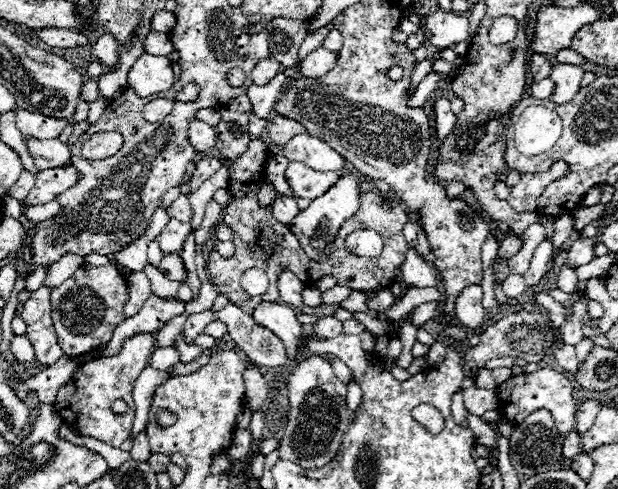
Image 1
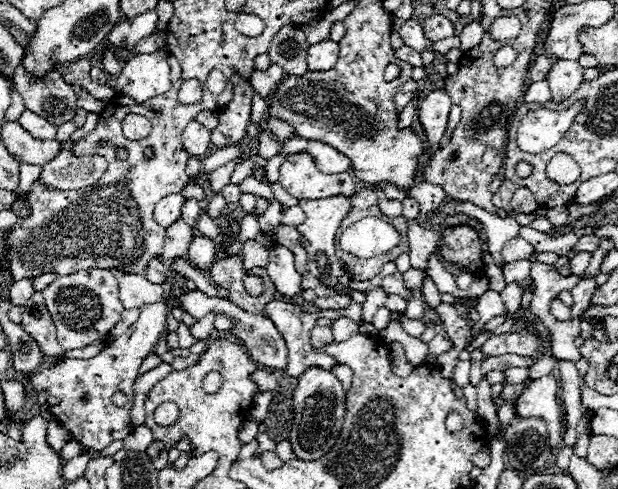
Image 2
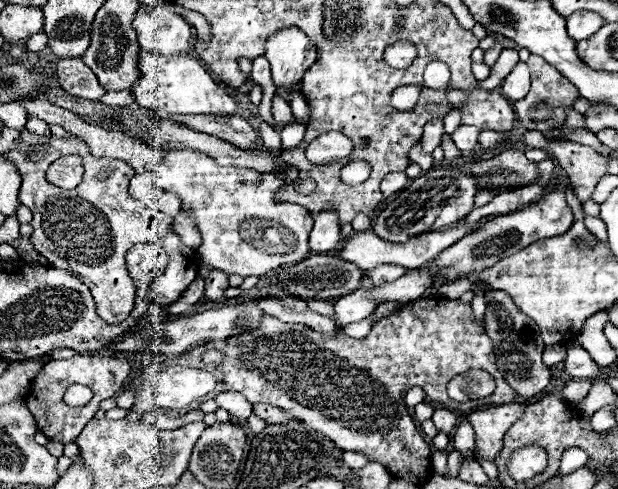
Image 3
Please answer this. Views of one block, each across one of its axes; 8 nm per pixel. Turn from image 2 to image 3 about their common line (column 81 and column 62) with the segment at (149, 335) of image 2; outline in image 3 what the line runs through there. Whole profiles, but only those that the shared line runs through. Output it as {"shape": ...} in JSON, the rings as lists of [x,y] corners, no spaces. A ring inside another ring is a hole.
{"shape":[[[76,354],[68,360],[50,360],[48,364],[42,366],[38,376],[32,380],[30,394],[26,394],[26,406],[34,414],[36,426],[40,428],[40,432],[44,436],[48,436],[54,442],[62,442],[62,444],[76,442],[80,430],[98,412],[98,404],[106,398],[112,398],[116,392],[120,392],[120,388],[122,388],[120,380],[126,380],[128,374],[130,374],[130,364],[122,358],[102,358],[102,356]],[[74,384],[84,384],[94,392],[92,400],[86,406],[64,404],[64,394]]]}

